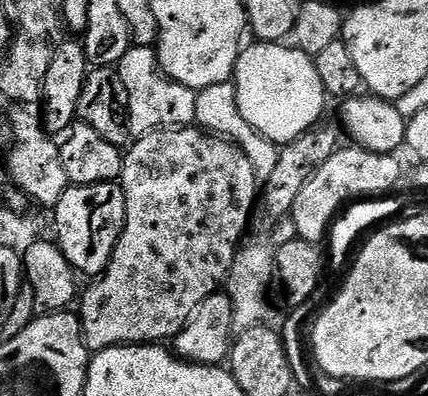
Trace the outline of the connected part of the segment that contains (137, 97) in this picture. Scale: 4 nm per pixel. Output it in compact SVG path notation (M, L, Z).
M133 45L117 63L116 70L128 93L129 127L133 136L139 137L166 127L191 126L195 122L198 93L164 75L155 48Z

